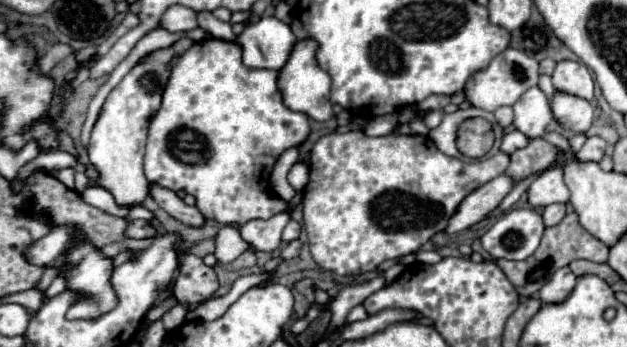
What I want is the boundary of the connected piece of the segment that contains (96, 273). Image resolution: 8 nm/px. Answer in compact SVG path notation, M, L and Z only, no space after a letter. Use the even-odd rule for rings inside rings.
M52 224L50 232L32 242L26 250L24 256L30 264L34 266L44 266L44 268L56 268L56 270L64 270L62 272L64 280L66 280L66 290L76 294L74 304L70 306L70 310L66 312L68 320L94 320L106 312L110 312L116 304L116 292L112 290L112 272L114 272L114 264L110 258L106 258L100 248L92 246L86 238L86 234L76 234L76 226L56 226Z

